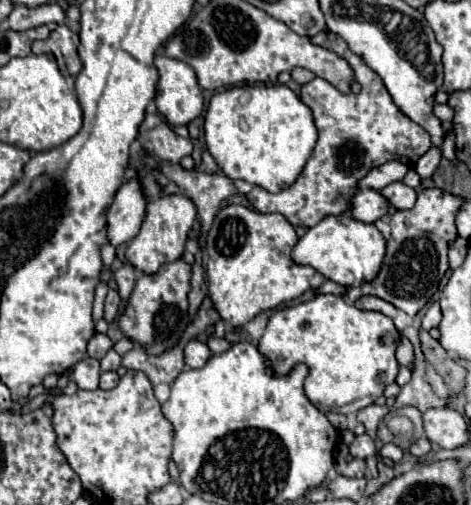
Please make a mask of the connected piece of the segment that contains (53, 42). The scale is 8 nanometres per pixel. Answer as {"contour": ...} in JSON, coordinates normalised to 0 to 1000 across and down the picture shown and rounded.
{"contour":[[[123,50],[98,79],[76,79],[66,99],[72,107],[113,105],[127,141],[149,150],[161,150],[174,139],[174,123],[166,115],[168,71],[140,50]]]}

